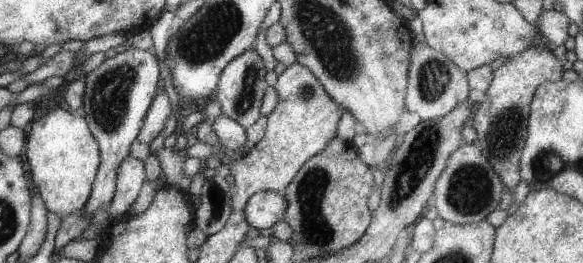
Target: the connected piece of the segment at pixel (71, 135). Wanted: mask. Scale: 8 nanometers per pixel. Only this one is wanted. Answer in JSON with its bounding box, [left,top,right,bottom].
[27,109,101,217]

